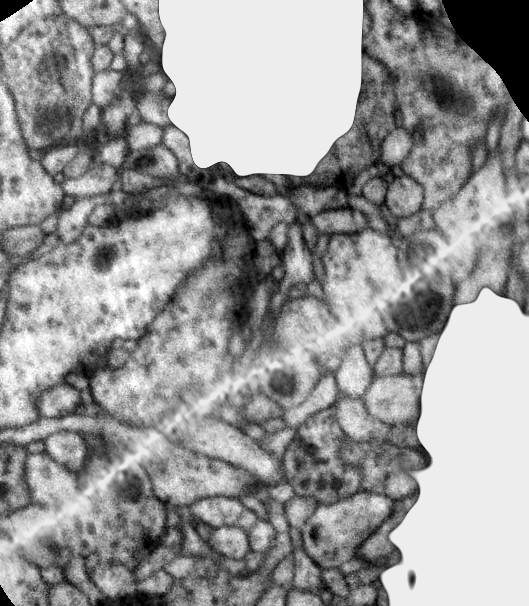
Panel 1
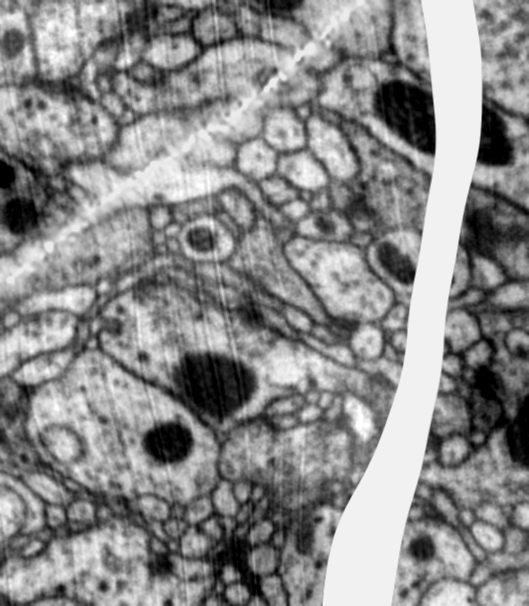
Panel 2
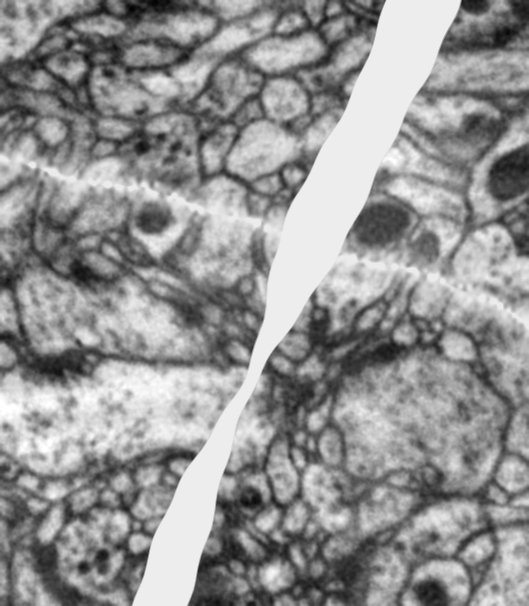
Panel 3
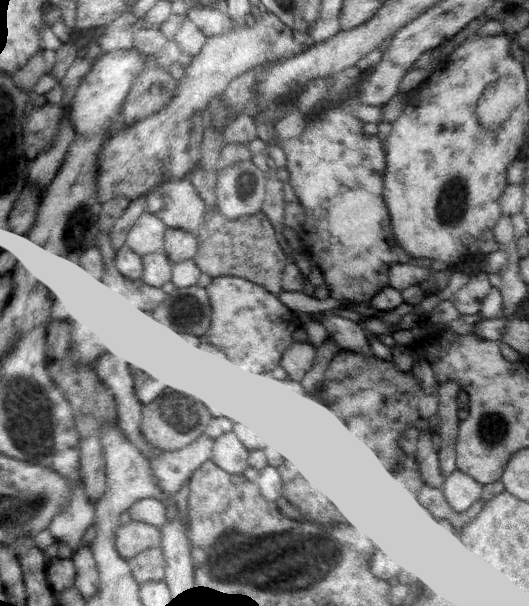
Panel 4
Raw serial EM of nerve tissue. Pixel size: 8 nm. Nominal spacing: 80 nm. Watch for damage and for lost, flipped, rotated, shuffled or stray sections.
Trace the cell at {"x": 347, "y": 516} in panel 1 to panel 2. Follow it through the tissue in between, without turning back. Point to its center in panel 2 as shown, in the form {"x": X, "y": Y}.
{"x": 169, "y": 53}

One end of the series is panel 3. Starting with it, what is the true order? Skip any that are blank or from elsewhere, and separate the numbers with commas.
3, 1, 4, 2

